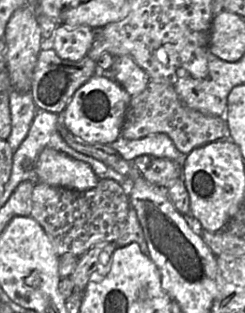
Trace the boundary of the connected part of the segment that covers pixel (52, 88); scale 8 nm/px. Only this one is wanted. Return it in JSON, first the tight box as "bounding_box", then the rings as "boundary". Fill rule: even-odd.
{"bounding_box":[31,36,102,114],"boundary":[[[52,36],[48,40],[42,39],[41,51],[33,75],[31,96],[37,109],[56,114],[62,114],[74,93],[95,75],[102,75],[97,63],[89,57],[79,61],[68,61],[58,57],[53,50]]]}

